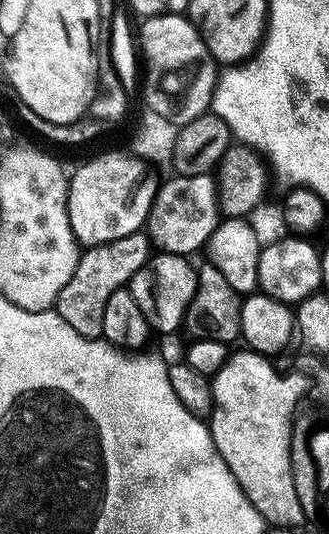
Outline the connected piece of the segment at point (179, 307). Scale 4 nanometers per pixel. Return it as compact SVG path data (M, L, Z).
M155 253L128 283L128 289L136 304L140 304L140 312L144 312L151 331L170 334L173 330L183 329L188 304L192 304L192 296L196 296L198 283L198 270L190 262L193 261L184 254Z

